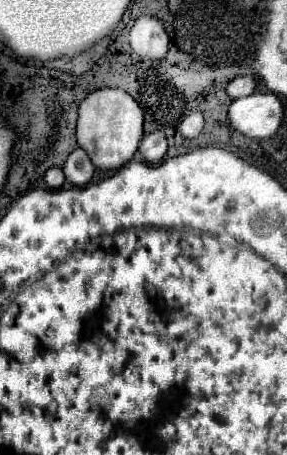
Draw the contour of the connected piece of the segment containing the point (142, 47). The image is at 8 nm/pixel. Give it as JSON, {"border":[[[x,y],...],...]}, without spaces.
{"border":[[[140,17],[128,35],[136,61],[160,61],[168,53],[168,35],[156,17]]]}

